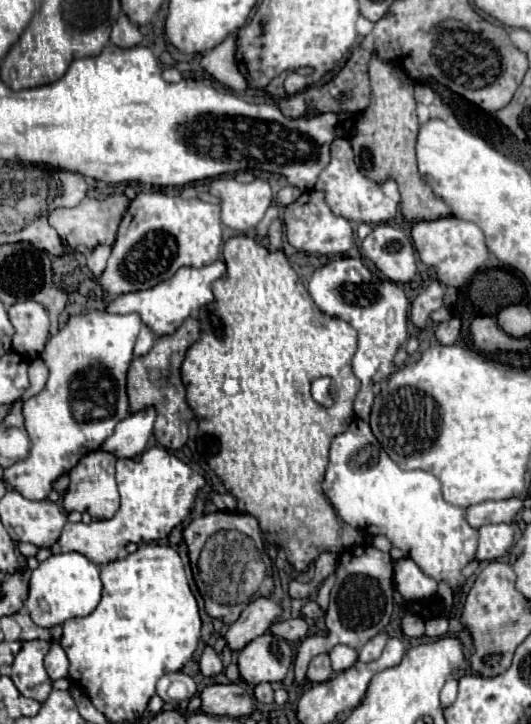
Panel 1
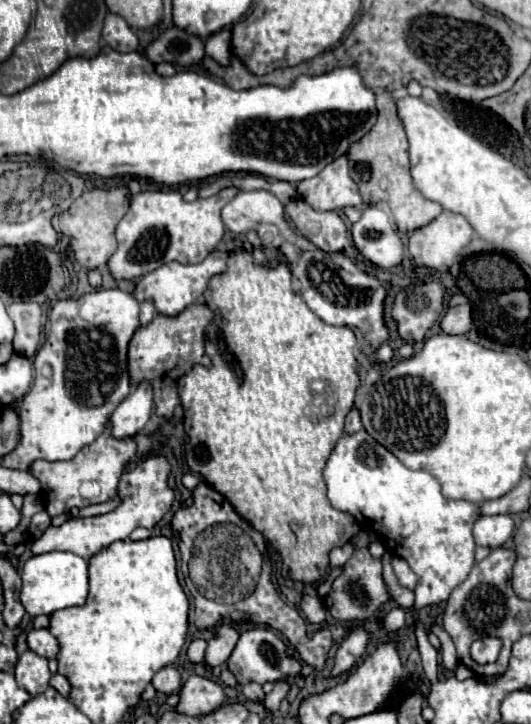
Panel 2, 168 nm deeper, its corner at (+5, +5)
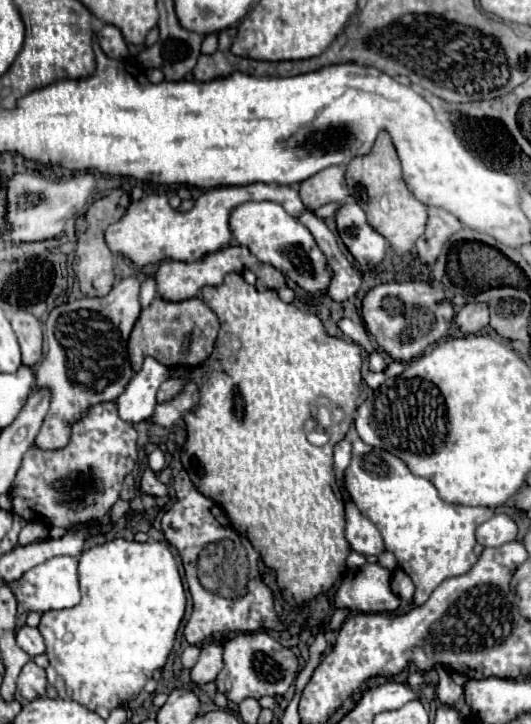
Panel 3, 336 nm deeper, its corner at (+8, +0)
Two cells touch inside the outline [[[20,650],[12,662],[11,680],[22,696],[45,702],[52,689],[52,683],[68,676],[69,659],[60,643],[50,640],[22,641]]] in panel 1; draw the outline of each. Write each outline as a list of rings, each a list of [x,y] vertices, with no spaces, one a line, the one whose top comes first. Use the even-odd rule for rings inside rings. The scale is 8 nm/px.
[[[50,640],[22,641],[20,650],[12,662],[11,680],[22,696],[45,702],[52,683],[45,668],[45,656],[51,649]]]
[[[52,642],[51,649],[47,656],[45,656],[44,663],[51,683],[68,676],[69,659],[60,643]]]

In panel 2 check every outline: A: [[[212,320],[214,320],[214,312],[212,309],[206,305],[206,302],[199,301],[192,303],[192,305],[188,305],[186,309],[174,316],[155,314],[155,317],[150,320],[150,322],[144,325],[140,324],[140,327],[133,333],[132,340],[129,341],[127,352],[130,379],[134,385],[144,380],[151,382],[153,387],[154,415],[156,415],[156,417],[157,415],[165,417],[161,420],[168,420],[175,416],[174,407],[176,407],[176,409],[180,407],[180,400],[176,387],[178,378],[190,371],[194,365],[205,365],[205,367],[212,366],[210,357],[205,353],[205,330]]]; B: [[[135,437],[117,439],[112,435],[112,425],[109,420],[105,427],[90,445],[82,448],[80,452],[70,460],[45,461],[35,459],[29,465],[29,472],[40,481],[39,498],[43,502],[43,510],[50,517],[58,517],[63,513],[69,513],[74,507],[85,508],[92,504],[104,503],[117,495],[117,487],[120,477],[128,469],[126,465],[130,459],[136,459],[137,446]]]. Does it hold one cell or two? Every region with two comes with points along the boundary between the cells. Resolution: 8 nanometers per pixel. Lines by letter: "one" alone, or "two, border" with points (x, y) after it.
A: one
B: one

